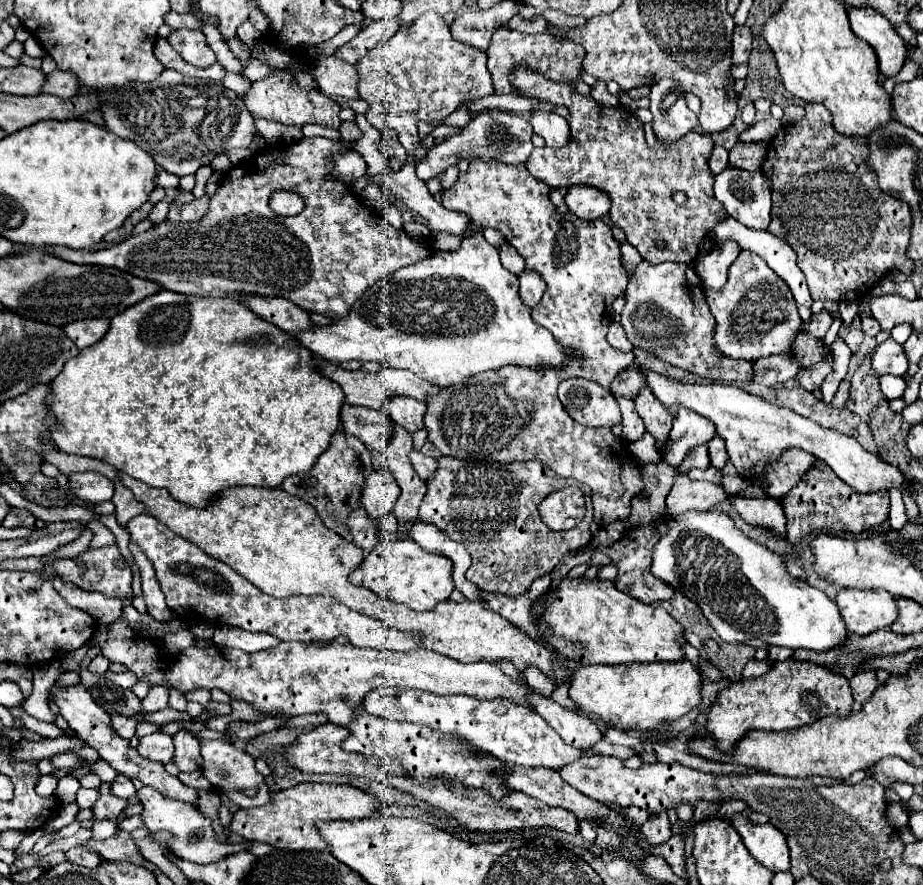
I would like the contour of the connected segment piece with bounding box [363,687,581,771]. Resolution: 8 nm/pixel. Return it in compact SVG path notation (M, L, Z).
M377 687L375 691L367 693L363 699L363 707L367 713L385 717L385 719L395 719L399 723L417 723L417 725L427 725L431 729L443 731L443 733L455 733L459 739L479 747L485 753L495 755L497 759L513 765L525 765L525 767L549 767L549 769L559 769L575 759L579 759L581 751L563 743L555 729L549 727L549 723L531 707L523 707L523 703L511 703L511 699L471 699L471 695L431 695L429 691L419 691L419 689L403 689L403 687Z

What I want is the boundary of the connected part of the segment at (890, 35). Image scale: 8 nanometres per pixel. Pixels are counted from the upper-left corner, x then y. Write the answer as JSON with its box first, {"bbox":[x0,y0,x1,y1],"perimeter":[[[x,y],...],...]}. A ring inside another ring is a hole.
{"bbox":[847,7,907,77],"perimeter":[[[847,7],[847,17],[853,33],[875,49],[879,71],[887,77],[897,75],[907,57],[907,47],[905,41],[897,35],[893,23],[871,11],[871,7]]]}

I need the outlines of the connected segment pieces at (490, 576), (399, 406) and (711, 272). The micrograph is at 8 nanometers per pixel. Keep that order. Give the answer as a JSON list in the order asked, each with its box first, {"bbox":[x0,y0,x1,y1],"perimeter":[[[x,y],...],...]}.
[{"bbox":[419,457,593,597],"perimeter":[[[441,457],[435,475],[427,479],[427,495],[419,507],[419,521],[439,527],[453,541],[463,541],[465,549],[471,553],[473,559],[471,567],[467,569],[467,579],[475,583],[481,591],[515,597],[525,593],[533,583],[533,579],[551,573],[555,565],[561,561],[561,557],[567,555],[571,549],[587,547],[593,537],[589,531],[589,525],[593,523],[593,509],[589,497],[587,497],[587,515],[583,523],[579,523],[579,527],[573,527],[569,531],[553,531],[541,521],[539,515],[541,501],[549,493],[565,485],[583,485],[583,483],[577,483],[575,479],[557,477],[549,467],[543,467],[539,461],[497,463],[497,461],[481,461],[481,459],[459,461],[453,457]]]},{"bbox":[383,397,425,433],"perimeter":[[[395,397],[383,403],[383,413],[387,413],[397,425],[405,427],[409,433],[415,433],[423,429],[423,415],[425,415],[425,403],[413,399],[413,397]]]},{"bbox":[695,241,741,291],"perimeter":[[[727,241],[717,243],[713,251],[699,255],[699,259],[695,261],[695,271],[701,277],[703,285],[713,291],[721,291],[723,285],[727,283],[727,269],[735,261],[739,251],[741,249],[737,243]]]}]

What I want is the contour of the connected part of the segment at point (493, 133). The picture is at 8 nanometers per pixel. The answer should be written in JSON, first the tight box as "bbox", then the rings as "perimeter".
{"bbox":[417,109,533,181],"perimeter":[[[487,109],[483,113],[479,113],[477,117],[473,117],[459,135],[455,137],[447,137],[445,141],[433,145],[429,149],[429,153],[425,155],[423,161],[417,163],[417,175],[421,181],[427,181],[431,177],[437,177],[439,173],[443,173],[449,165],[457,165],[459,159],[497,159],[501,163],[511,163],[511,165],[519,165],[525,163],[529,159],[529,141],[533,137],[531,131],[531,123],[519,115],[511,115],[509,111],[499,111],[499,109]]]}

